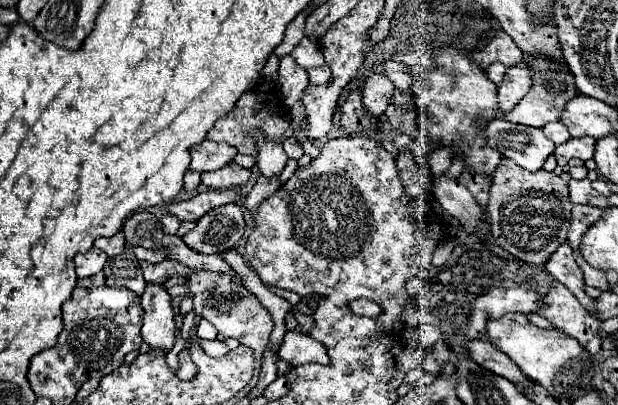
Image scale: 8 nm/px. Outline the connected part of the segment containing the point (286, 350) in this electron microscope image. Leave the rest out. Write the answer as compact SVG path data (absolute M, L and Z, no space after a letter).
M294 329L284 335L284 343L280 347L280 357L288 361L292 367L304 365L304 363L320 363L330 365L330 357L324 349L324 345L310 335L304 335L302 331Z

